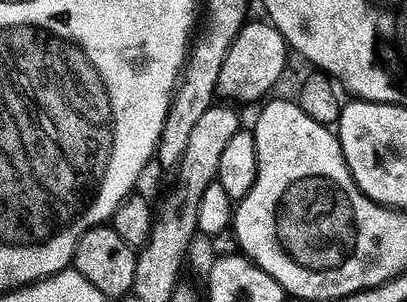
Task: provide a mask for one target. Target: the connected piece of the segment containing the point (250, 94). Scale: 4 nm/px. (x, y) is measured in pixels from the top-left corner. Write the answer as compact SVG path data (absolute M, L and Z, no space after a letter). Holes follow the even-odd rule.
M263 19L262 21L254 20L244 26L236 41L230 46L228 54L229 61L244 60L244 64L238 65L233 72L223 71L217 82L217 93L225 101L235 102L240 106L255 105L257 103L255 100L263 101L265 99L263 96L267 92L274 91L280 79L283 78L284 71L288 68L288 56L290 57L286 38L282 38L279 30L271 22L265 22ZM232 100L237 100L237 102Z

